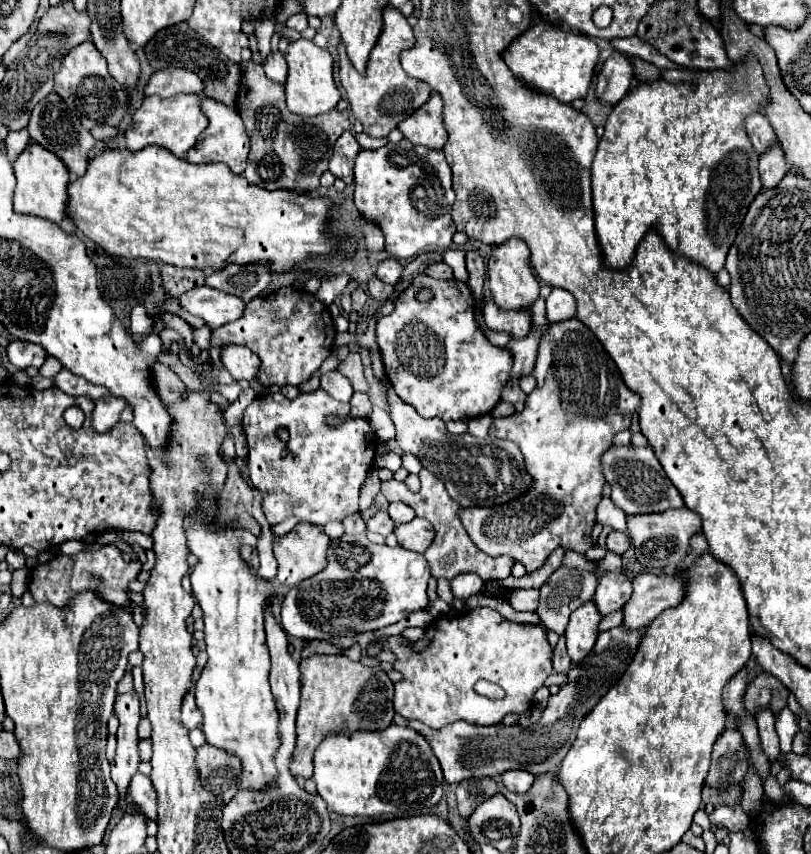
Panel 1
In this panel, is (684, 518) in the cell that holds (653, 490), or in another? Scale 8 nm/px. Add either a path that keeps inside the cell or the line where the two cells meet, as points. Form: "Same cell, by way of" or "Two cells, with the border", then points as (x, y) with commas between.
Two cells, with the border (627, 516), (639, 514), (658, 514), (662, 511), (675, 510), (677, 508), (682, 508), (685, 506)

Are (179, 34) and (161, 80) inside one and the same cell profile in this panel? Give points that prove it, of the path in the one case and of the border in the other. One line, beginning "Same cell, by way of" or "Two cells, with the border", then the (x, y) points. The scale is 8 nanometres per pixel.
Two cells, with the border (155, 71), (166, 70), (170, 67), (182, 68), (193, 71), (203, 81), (204, 88), (202, 95)

